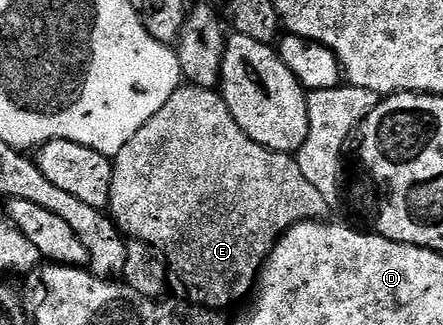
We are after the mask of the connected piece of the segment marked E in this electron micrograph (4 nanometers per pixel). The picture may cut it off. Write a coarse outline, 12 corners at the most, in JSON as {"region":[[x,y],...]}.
{"region":[[180,84],[113,158],[109,213],[230,307],[329,213],[222,92]]}

